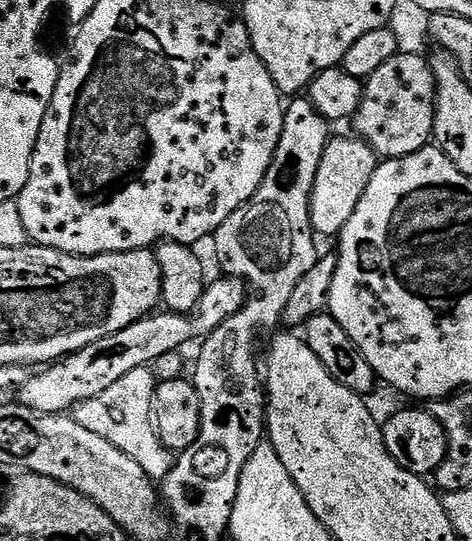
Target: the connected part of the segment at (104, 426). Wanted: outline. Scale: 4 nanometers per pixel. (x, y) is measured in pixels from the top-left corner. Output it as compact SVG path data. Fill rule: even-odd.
M137 368L132 370L132 374L124 374L124 378L104 390L104 394L77 405L72 415L76 422L80 422L80 426L84 426L84 430L92 430L92 434L108 438L108 442L124 450L128 458L136 458L136 462L144 466L144 474L152 478L165 478L172 470L176 456L162 444L158 429L155 428L153 396L156 377L152 373L150 368Z

